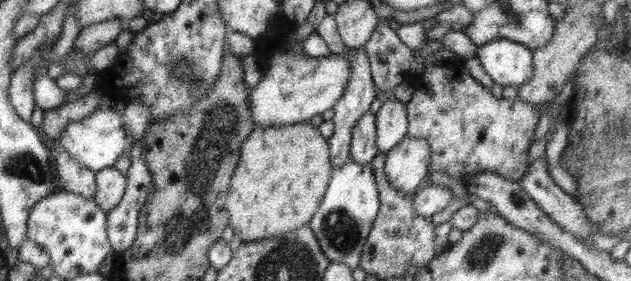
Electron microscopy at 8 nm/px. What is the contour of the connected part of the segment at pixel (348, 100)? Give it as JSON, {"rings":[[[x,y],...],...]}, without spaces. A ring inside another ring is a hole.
{"rings":[[[365,47],[357,50],[347,49],[345,57],[349,61],[351,67],[350,79],[347,82],[347,88],[343,92],[343,96],[338,100],[338,103],[332,108],[334,116],[331,121],[334,123],[334,132],[331,137],[328,137],[328,146],[330,149],[330,159],[332,168],[339,168],[343,164],[351,161],[350,145],[352,140],[353,127],[356,126],[357,120],[361,119],[365,113],[371,109],[371,104],[378,98],[375,83],[371,76],[371,65]]]}

